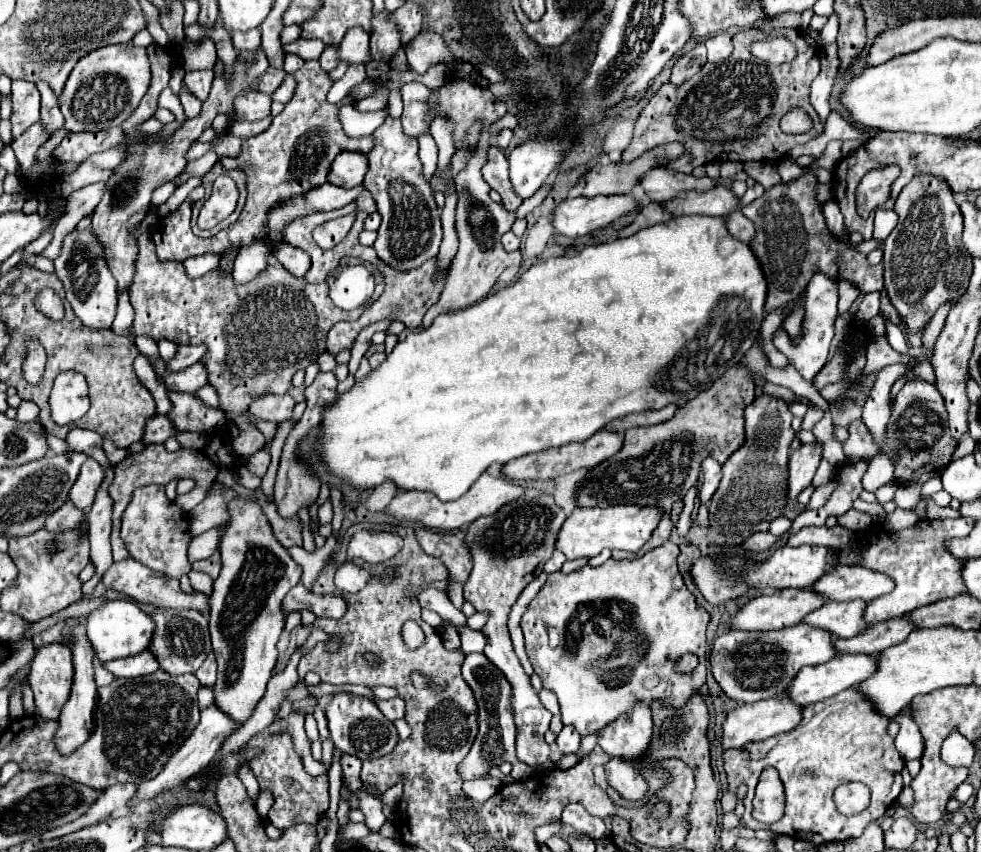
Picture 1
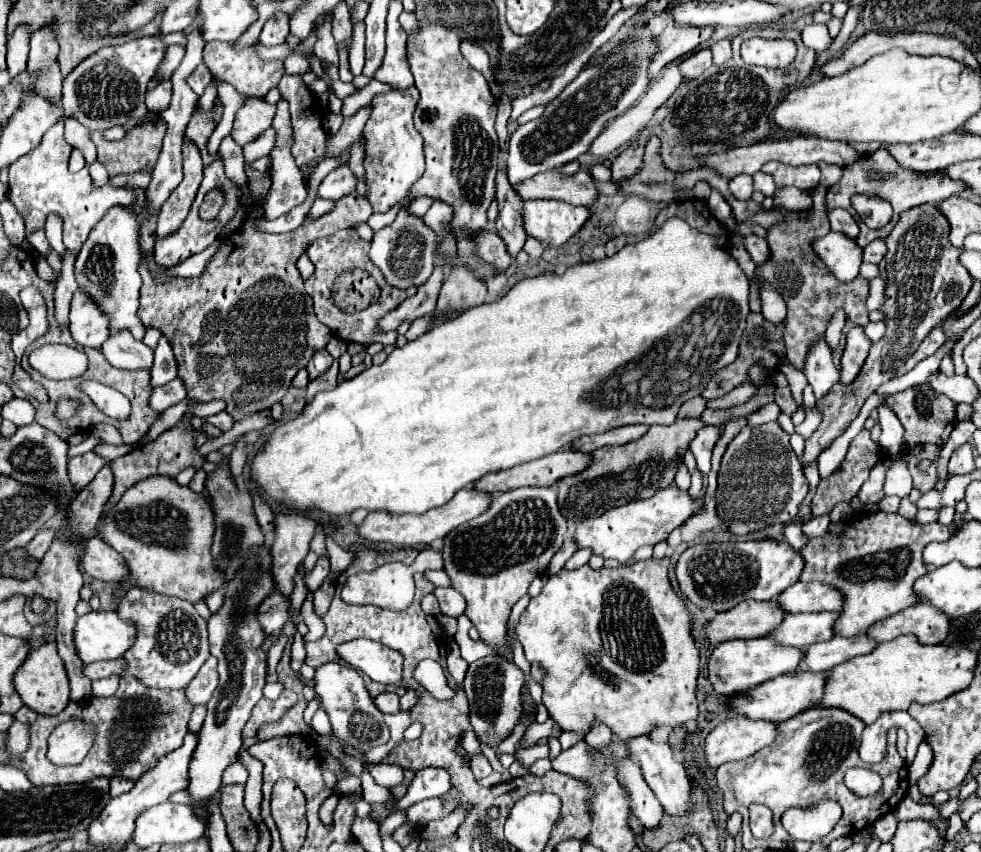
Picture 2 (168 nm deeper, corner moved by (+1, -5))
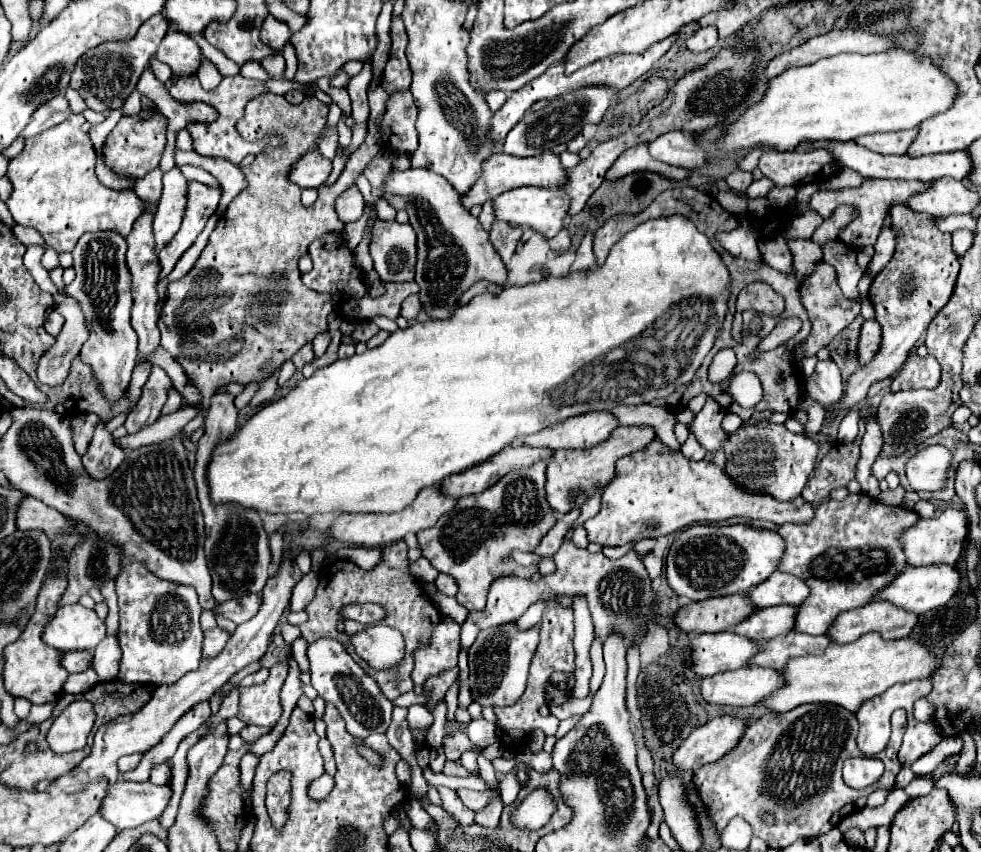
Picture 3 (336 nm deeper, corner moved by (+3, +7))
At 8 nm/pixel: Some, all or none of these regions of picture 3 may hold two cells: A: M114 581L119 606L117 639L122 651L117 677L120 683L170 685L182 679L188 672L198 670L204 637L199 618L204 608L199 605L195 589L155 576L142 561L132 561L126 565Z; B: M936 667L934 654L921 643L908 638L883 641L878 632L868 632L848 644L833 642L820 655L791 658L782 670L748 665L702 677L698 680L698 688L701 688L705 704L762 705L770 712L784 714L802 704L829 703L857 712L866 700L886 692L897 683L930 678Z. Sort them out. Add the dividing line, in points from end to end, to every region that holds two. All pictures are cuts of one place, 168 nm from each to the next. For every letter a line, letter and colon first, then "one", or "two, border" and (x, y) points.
A: one
B: two, border (780, 670), (782, 683), (771, 691), (760, 704)

